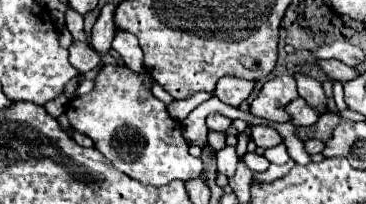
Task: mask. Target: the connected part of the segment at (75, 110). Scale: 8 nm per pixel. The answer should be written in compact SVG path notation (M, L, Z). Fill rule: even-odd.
M103 66L95 78L95 90L85 96L75 96L65 114L71 126L87 134L117 170L143 184L165 186L177 178L191 180L203 170L203 160L189 154L181 124L169 116L161 100L141 86L135 72L127 66Z

